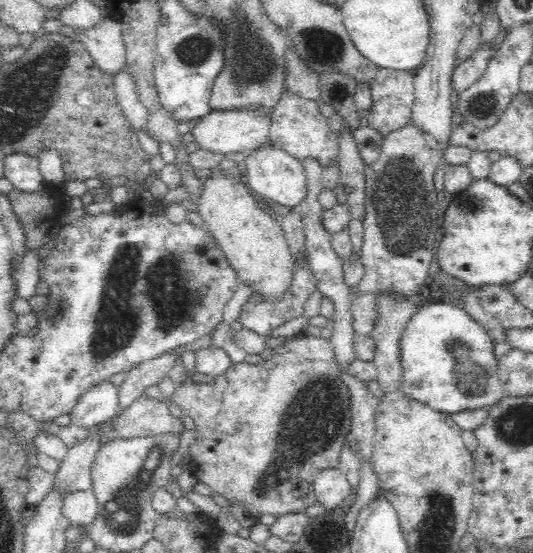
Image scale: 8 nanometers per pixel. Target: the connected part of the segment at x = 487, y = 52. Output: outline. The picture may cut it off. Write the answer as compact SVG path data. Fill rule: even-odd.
M491 43L482 44L477 53L471 56L471 60L458 64L452 74L451 86L453 86L453 92L461 93L473 86L475 81L481 78L481 75L485 72L488 60L493 54L495 54L495 51L491 49Z

